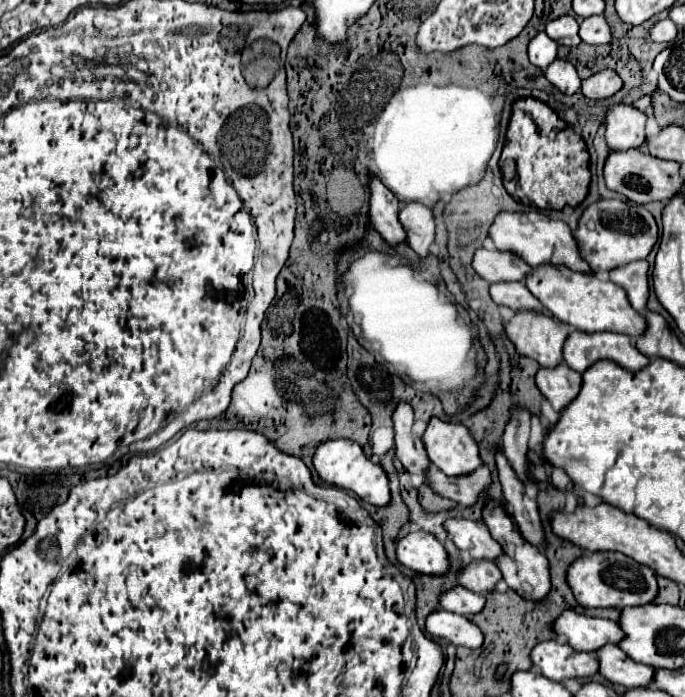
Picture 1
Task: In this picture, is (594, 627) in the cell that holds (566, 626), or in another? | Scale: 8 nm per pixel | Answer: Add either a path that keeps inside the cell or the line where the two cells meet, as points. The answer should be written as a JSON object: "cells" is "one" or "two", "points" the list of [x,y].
{"cells":"one","points":[[581,627]]}

